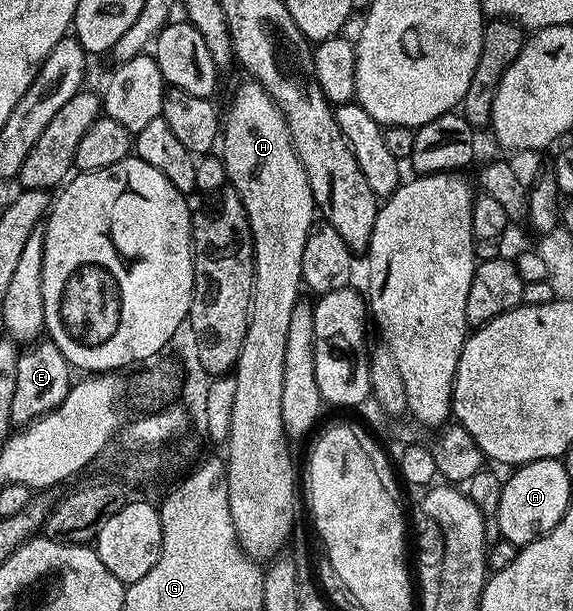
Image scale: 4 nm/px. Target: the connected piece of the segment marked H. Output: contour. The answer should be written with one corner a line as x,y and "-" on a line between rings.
245,82
222,122
224,167
231,189
236,190
244,202
252,229
252,252
256,259
256,276
252,280
252,309
248,316
246,336
242,340
242,352
234,367
237,387
226,441
226,465
230,516
234,520
236,539
249,558
261,560
260,558
275,559
275,554
287,544
288,537
296,526
298,466
296,470
292,463
292,454
288,451
290,439
284,432
282,422
282,372
286,364
286,336
290,329
290,312
294,310
294,304
298,300
296,292
302,288
303,248
306,245
307,230
318,218
318,207
312,195
310,180
306,176
306,168
296,155
282,112
257,82

